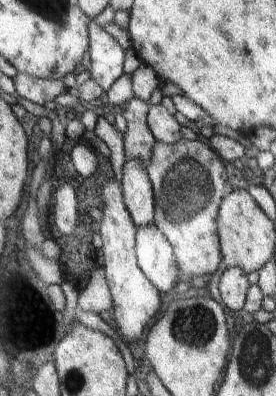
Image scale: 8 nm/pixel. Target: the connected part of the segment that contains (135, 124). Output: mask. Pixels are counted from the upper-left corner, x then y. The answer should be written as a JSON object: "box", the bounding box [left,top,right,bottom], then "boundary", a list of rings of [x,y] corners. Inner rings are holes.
{"box":[123,97,157,169],"boundary":[[[135,97],[127,101],[127,107],[123,111],[123,117],[127,121],[127,129],[123,133],[125,163],[137,161],[141,163],[143,169],[151,161],[151,151],[157,143],[147,127],[147,111],[149,111],[149,105]]]}

